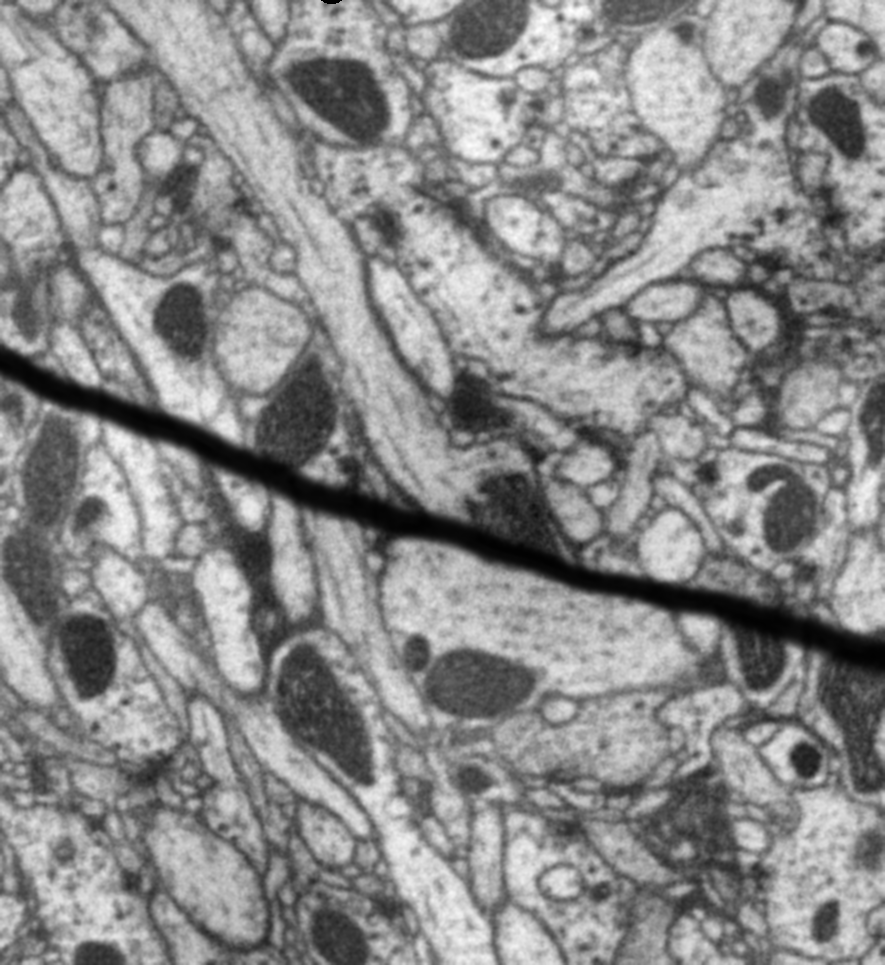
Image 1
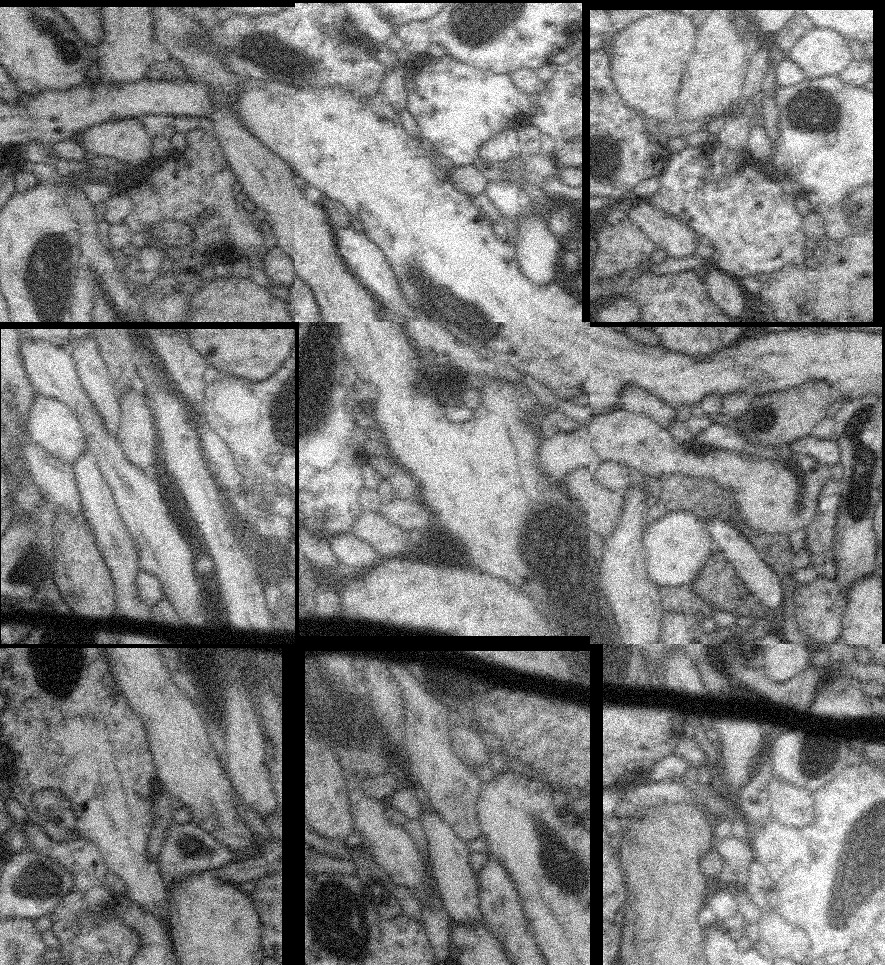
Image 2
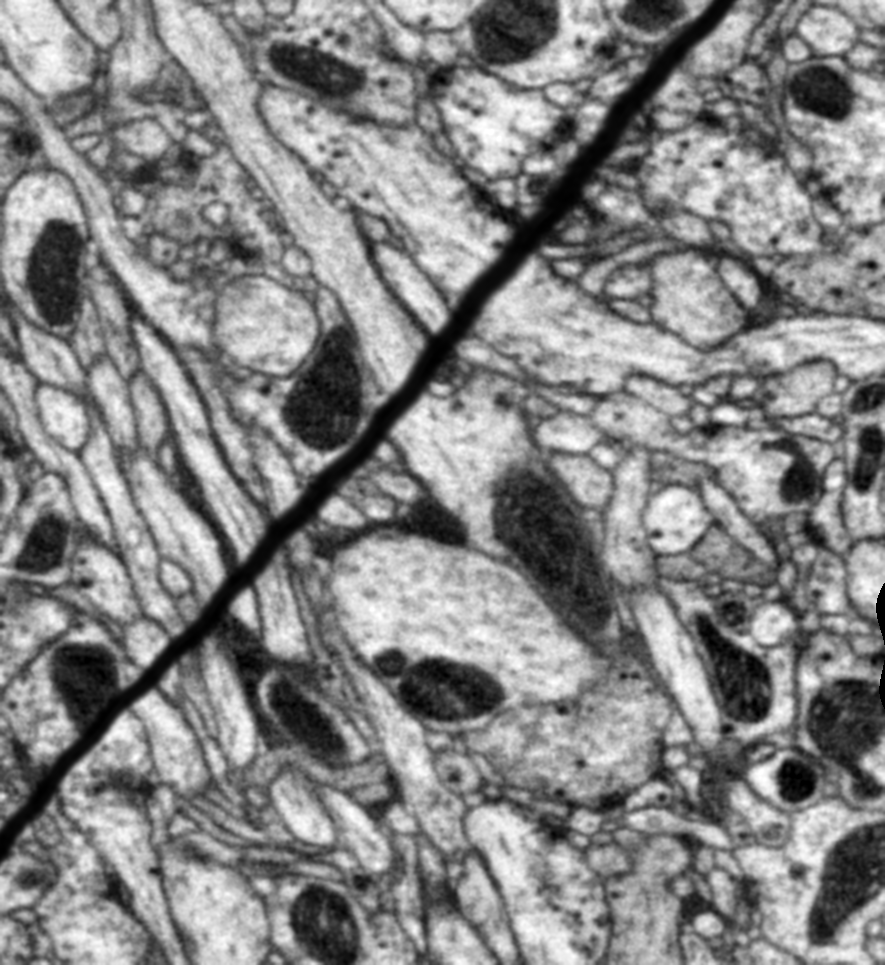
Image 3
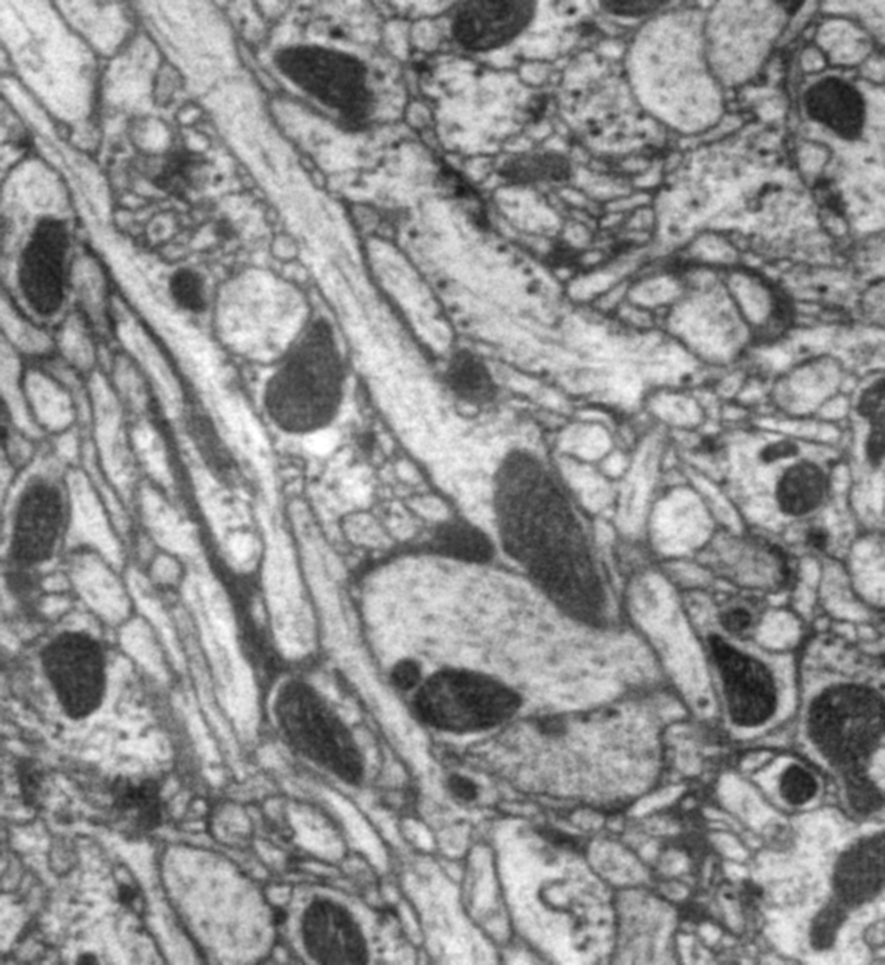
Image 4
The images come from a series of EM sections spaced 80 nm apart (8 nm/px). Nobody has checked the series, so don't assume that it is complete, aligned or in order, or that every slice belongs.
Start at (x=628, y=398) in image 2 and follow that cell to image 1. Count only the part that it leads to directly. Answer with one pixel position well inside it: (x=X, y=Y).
(x=680, y=438)

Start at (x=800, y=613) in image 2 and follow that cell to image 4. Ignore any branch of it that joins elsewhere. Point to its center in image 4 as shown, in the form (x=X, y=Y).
(x=835, y=593)

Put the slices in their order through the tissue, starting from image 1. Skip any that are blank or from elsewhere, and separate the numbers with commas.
1, 4, 3, 2

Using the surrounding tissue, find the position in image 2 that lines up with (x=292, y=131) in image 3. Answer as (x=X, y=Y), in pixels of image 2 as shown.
(x=280, y=132)

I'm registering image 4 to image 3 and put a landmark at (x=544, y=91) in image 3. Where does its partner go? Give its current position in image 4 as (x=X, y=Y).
(x=520, y=70)

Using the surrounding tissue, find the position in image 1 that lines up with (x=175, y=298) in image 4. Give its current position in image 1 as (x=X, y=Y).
(x=166, y=323)

